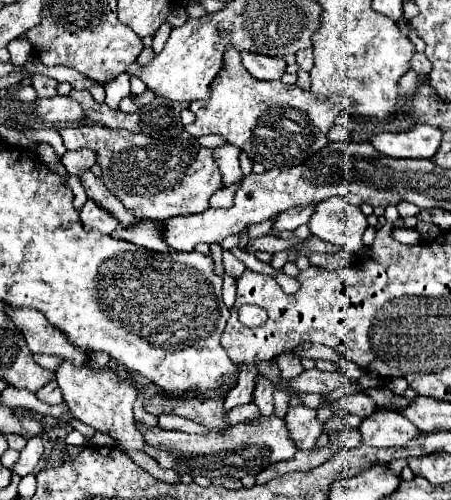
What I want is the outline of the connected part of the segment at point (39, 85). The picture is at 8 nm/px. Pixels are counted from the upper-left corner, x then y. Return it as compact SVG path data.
M35 73L35 75L31 75L31 85L37 91L37 99L55 97L57 95L57 81L51 79L51 77L45 77L45 75Z

